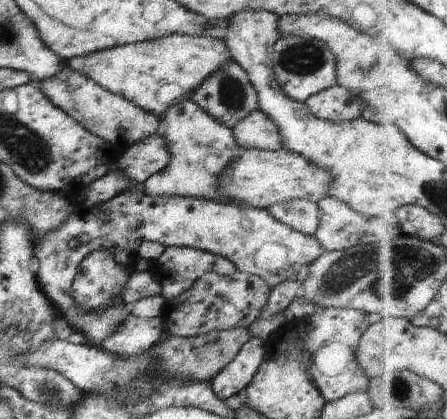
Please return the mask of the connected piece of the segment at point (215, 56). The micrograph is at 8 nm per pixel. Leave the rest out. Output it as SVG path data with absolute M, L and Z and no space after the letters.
M167 35L160 39L101 49L65 60L71 71L89 77L114 95L125 97L140 109L157 117L184 98L191 100L195 89L232 59L223 41L205 36Z

